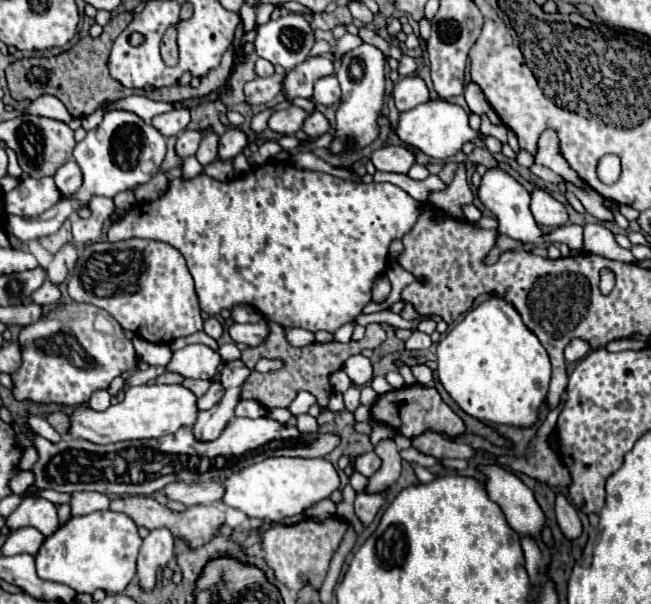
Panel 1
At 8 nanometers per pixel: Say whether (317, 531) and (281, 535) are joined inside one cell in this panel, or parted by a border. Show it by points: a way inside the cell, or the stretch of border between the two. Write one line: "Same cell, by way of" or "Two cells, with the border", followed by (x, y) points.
Same cell, by way of (307, 526)

